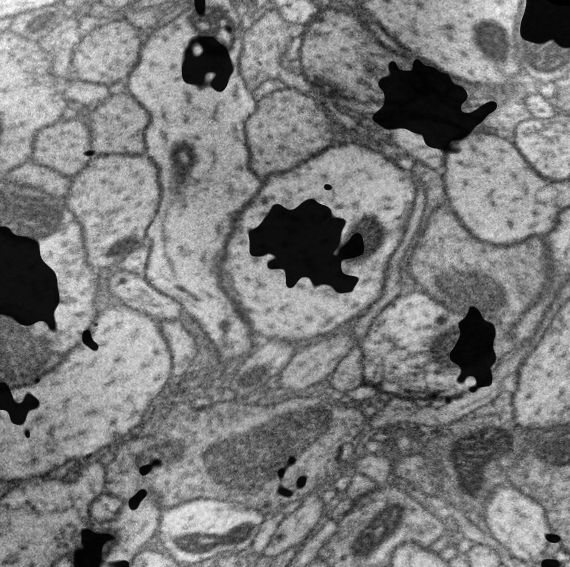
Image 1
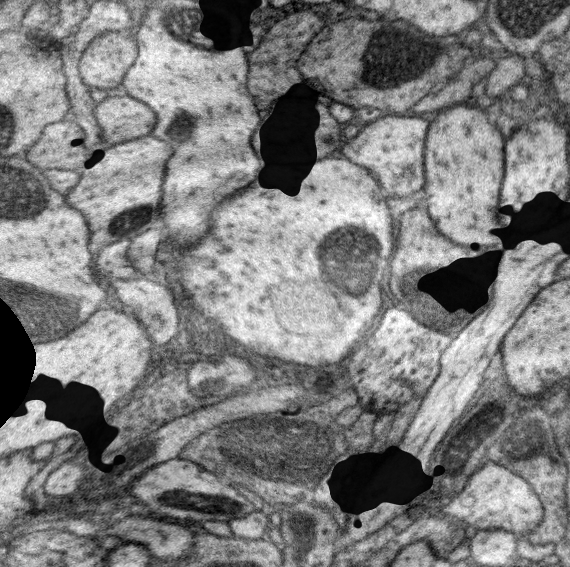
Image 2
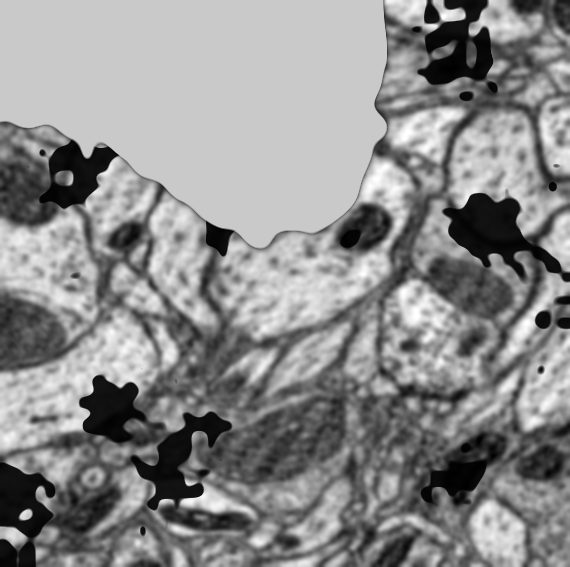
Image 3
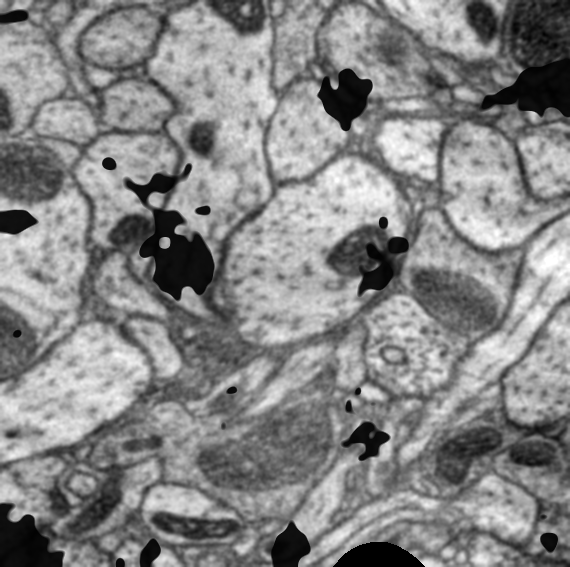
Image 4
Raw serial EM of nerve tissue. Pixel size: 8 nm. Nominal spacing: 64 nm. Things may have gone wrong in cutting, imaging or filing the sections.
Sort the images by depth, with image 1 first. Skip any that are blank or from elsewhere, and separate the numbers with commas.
1, 3, 4, 2

